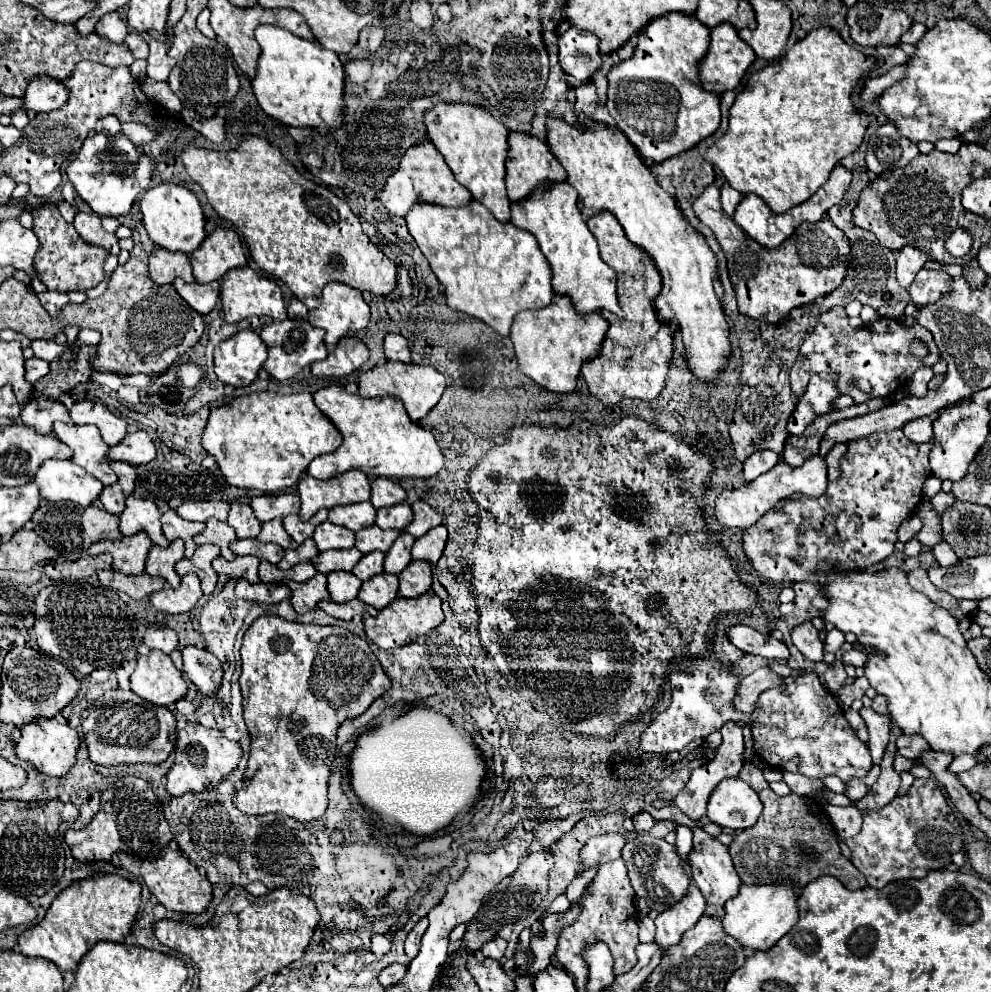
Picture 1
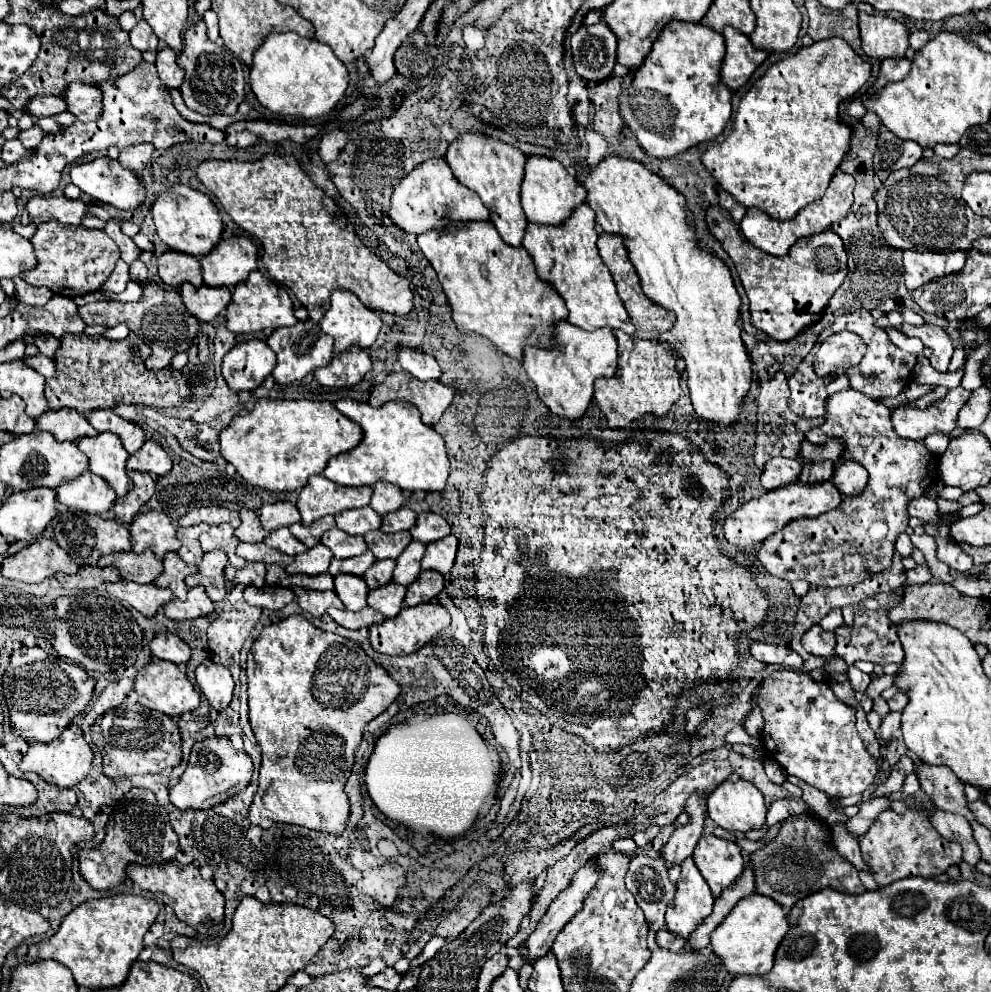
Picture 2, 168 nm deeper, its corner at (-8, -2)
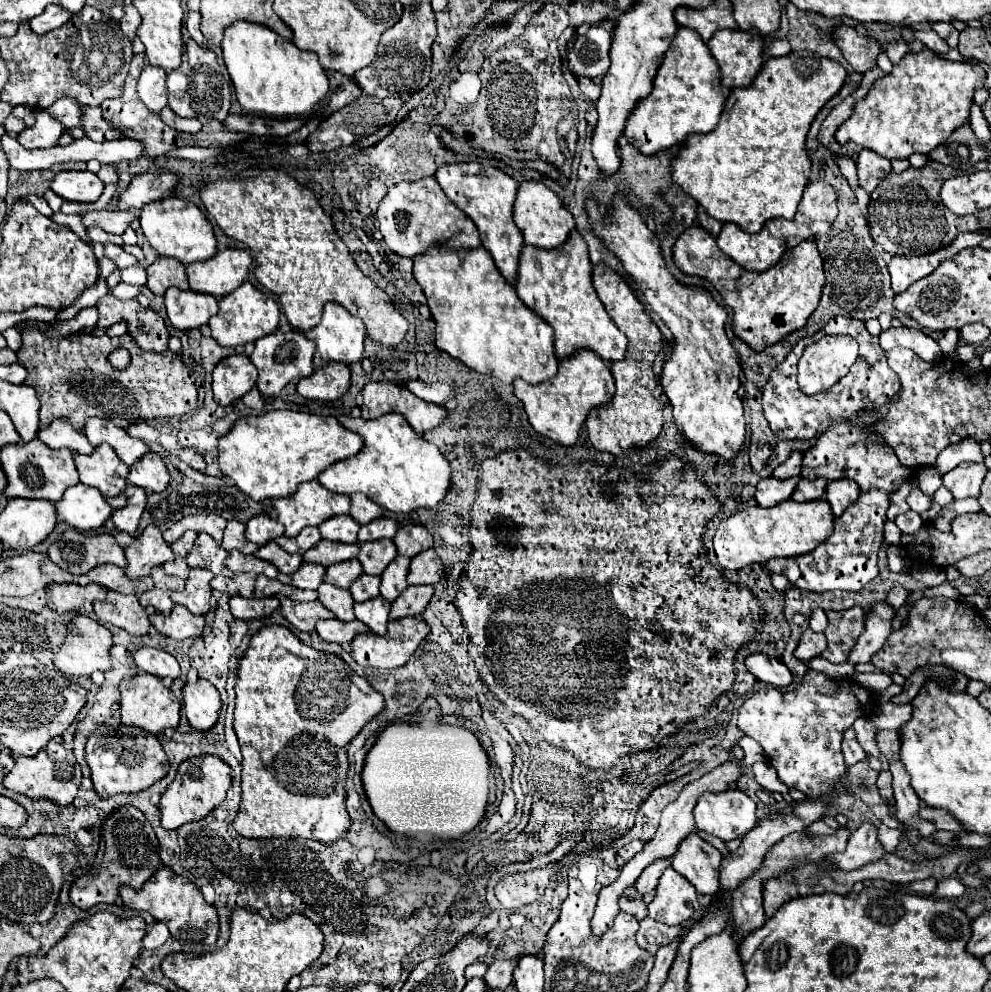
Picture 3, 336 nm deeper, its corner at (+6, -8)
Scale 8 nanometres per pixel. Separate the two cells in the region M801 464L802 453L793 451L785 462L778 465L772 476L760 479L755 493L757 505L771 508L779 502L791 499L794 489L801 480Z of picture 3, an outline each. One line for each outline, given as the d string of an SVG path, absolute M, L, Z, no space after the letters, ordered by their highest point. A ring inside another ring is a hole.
M793 451L785 462L779 464L774 470L772 477L778 480L786 480L794 476L801 476L801 464L803 455L799 451Z
M772 476L760 479L755 493L757 505L762 508L771 508L779 502L791 499L800 480L801 476L794 476L786 480L778 480Z

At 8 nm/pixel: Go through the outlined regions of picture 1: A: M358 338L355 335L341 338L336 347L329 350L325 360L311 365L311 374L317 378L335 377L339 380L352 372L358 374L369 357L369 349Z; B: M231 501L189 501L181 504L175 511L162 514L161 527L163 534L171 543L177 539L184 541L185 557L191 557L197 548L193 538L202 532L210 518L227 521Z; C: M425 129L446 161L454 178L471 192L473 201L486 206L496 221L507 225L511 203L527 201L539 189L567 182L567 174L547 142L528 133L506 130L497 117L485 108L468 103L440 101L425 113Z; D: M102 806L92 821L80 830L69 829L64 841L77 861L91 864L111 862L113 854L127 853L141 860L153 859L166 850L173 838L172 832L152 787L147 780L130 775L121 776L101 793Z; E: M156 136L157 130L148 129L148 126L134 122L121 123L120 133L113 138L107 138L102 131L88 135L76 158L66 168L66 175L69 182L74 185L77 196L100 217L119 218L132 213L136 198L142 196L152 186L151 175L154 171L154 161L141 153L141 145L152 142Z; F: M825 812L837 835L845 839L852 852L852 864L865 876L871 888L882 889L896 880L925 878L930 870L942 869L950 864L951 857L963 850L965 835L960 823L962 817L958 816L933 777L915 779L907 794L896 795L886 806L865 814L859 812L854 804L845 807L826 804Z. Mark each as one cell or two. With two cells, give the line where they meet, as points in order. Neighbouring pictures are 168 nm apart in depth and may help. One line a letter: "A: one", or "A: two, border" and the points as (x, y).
A: one
B: two, border (175, 511), (179, 517), (189, 521), (204, 523)
C: two, border (510, 132), (507, 135), (509, 147), (505, 159), (504, 184), (507, 198), (511, 202)
D: one
E: two, border (120, 133), (133, 145), (140, 147)
F: two, border (863, 814), (860, 828), (853, 835), (845, 839)

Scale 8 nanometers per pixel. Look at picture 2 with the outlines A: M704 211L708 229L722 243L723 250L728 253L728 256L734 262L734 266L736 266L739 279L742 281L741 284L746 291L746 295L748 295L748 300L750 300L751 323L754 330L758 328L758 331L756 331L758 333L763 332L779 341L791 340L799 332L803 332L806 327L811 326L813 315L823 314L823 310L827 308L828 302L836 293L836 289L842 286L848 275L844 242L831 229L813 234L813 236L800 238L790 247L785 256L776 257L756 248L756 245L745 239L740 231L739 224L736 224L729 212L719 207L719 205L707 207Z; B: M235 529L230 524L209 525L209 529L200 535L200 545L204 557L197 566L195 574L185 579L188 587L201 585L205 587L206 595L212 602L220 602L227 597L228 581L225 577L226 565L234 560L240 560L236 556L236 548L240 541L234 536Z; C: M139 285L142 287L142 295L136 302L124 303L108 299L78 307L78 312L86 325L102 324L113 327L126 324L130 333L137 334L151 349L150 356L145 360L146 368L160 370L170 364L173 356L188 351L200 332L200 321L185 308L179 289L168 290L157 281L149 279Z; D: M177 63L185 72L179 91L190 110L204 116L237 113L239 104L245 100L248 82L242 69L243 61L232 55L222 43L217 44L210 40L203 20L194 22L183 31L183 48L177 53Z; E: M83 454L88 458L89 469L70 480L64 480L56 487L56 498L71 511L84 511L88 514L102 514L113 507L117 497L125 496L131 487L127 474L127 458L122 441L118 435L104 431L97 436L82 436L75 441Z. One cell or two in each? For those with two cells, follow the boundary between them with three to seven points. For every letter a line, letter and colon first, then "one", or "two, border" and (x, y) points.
A: one
B: two, border (205, 553), (214, 548), (220, 548), (228, 557)
C: one
D: one
E: two, border (88, 470), (99, 475), (117, 496)

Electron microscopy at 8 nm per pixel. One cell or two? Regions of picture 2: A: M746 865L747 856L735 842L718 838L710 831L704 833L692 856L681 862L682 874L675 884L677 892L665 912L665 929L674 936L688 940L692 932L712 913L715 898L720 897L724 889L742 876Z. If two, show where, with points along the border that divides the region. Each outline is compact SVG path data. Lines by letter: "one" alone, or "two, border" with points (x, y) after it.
A: two, border (691, 856), (702, 877), (714, 898)

